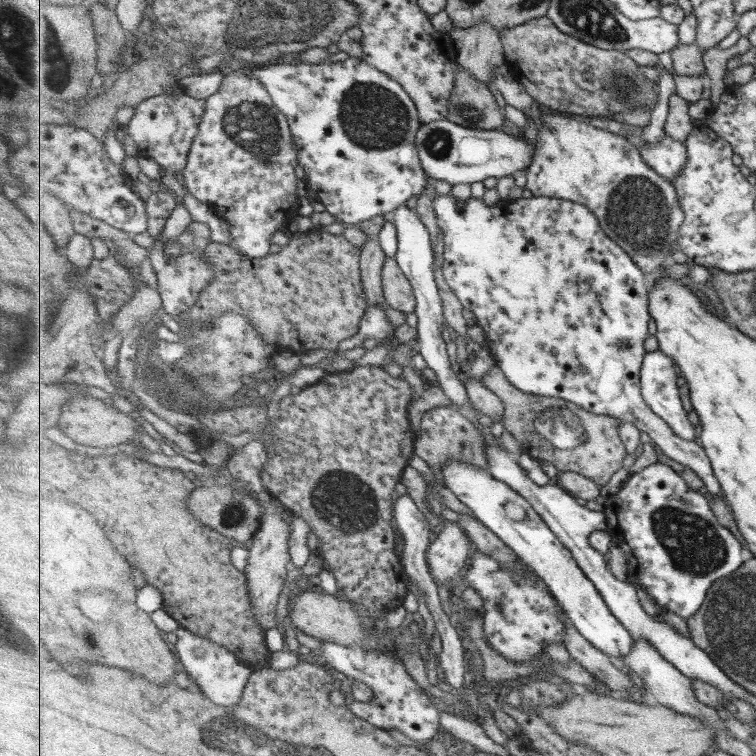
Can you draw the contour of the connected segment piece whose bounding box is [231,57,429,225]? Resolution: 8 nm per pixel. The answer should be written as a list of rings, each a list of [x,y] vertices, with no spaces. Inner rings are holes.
[[[350,57],[345,61],[325,62],[318,65],[310,63],[293,64],[291,60],[273,63],[269,66],[256,66],[253,63],[231,63],[231,65],[234,69],[240,69],[247,74],[253,73],[255,77],[259,77],[261,82],[264,83],[265,88],[272,95],[277,107],[287,116],[288,123],[293,132],[293,138],[296,139],[297,147],[300,149],[300,165],[306,173],[305,177],[308,182],[308,187],[306,188],[307,194],[312,200],[321,202],[336,221],[343,225],[355,225],[359,222],[369,221],[373,217],[381,215],[390,216],[395,212],[395,209],[399,208],[399,205],[404,205],[411,196],[419,198],[419,196],[424,194],[429,180],[421,164],[420,150],[417,149],[416,145],[417,132],[422,125],[420,112],[404,86],[400,82],[397,82],[396,79],[391,78],[389,74],[381,72],[377,67],[370,65],[363,59],[354,57]]]

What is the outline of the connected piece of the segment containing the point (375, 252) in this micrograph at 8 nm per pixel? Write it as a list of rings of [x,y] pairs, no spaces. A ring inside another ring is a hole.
[[[376,236],[368,237],[365,246],[362,248],[362,257],[360,260],[368,305],[388,302],[385,298],[384,286],[382,283],[382,270],[384,269],[387,258],[379,238]]]

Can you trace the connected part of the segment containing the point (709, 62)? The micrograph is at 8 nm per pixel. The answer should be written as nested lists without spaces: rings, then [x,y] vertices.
[[[740,36],[736,44],[729,49],[720,50],[719,48],[711,48],[703,52],[704,63],[707,69],[707,75],[711,82],[711,106],[712,109],[717,108],[717,104],[721,102],[723,94],[725,94],[725,76],[727,76],[729,60],[744,54],[752,48],[748,36]]]

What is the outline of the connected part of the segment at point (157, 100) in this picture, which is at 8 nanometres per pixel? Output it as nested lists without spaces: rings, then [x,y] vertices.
[[[180,90],[168,95],[153,96],[135,106],[127,130],[145,156],[155,159],[173,174],[184,174],[193,141],[200,132],[201,121],[205,116],[206,99],[193,98]]]

